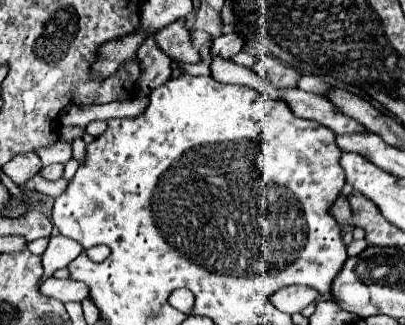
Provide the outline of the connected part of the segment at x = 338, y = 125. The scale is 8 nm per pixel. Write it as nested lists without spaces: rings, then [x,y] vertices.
[[[280,89],[280,93],[284,95],[288,107],[304,119],[312,119],[322,123],[324,127],[332,129],[336,135],[348,135],[348,133],[364,133],[366,129],[356,123],[352,117],[344,115],[342,111],[338,111],[334,107],[332,101],[328,101],[328,97],[322,95],[314,95],[314,93],[306,93],[300,89]]]

